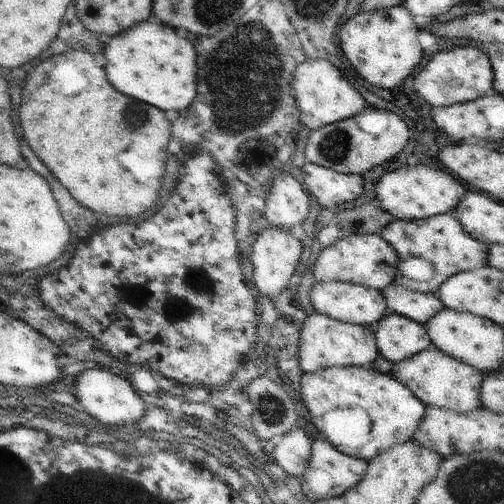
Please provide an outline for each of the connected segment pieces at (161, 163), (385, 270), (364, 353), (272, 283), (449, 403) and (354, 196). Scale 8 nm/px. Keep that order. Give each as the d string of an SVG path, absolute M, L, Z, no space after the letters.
M68 50L56 54L36 66L22 88L20 122L28 146L36 156L52 168L52 174L76 200L104 216L136 216L152 208L166 172L166 148L170 142L172 125L164 111L128 98L112 90L104 67L98 66L93 54L82 50Z
M377 233L369 235L353 234L344 236L321 251L314 266L316 283L344 281L384 291L393 282L396 274L403 269L398 262L396 250Z
M313 313L304 320L299 336L299 366L304 373L332 367L369 367L379 352L374 328L345 323L329 316Z
M268 226L262 230L254 242L254 252L252 252L252 264L254 264L254 284L258 292L264 297L268 297L275 302L278 294L288 286L290 277L296 273L296 266L302 254L303 242L300 241L291 230L282 230L282 228L272 228Z
M431 344L410 358L394 364L390 373L400 384L407 386L425 405L452 409L457 413L468 413L480 407L480 387L485 375L477 368L444 354Z
M306 162L301 168L302 185L309 195L314 195L322 208L337 207L344 202L359 202L366 193L368 178L355 174L342 174Z

